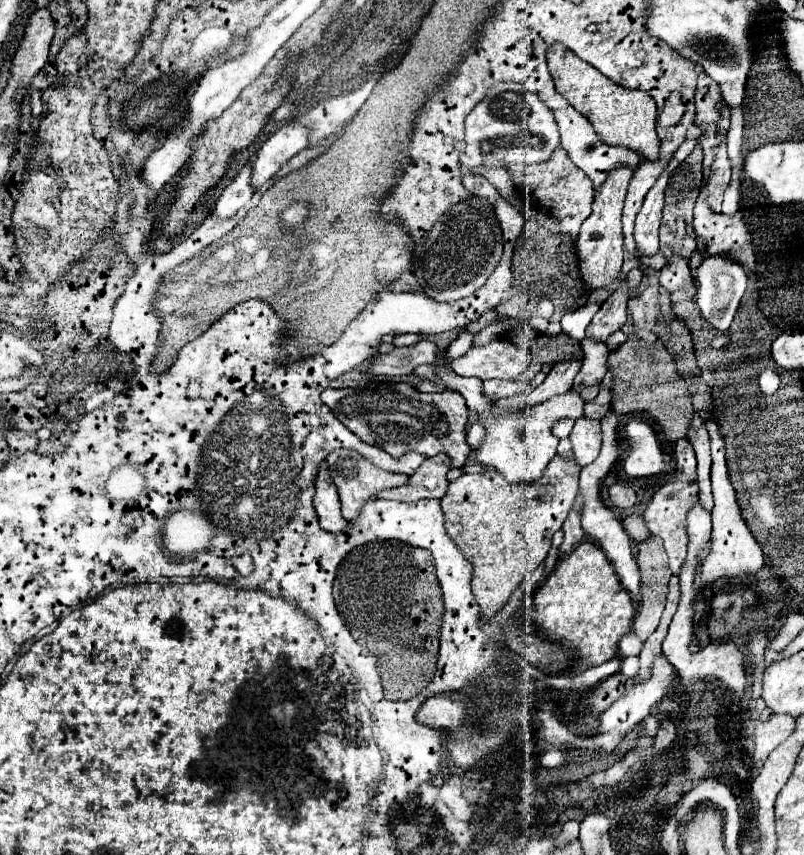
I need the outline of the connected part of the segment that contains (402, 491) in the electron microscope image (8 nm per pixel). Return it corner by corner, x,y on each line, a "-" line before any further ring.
443,452
437,456
427,458
413,476
409,476
409,482
399,488
383,490
377,494
377,498
387,498
387,500
399,500
399,502
413,502
421,498
441,498
447,490
445,484
447,472
449,472
449,456

